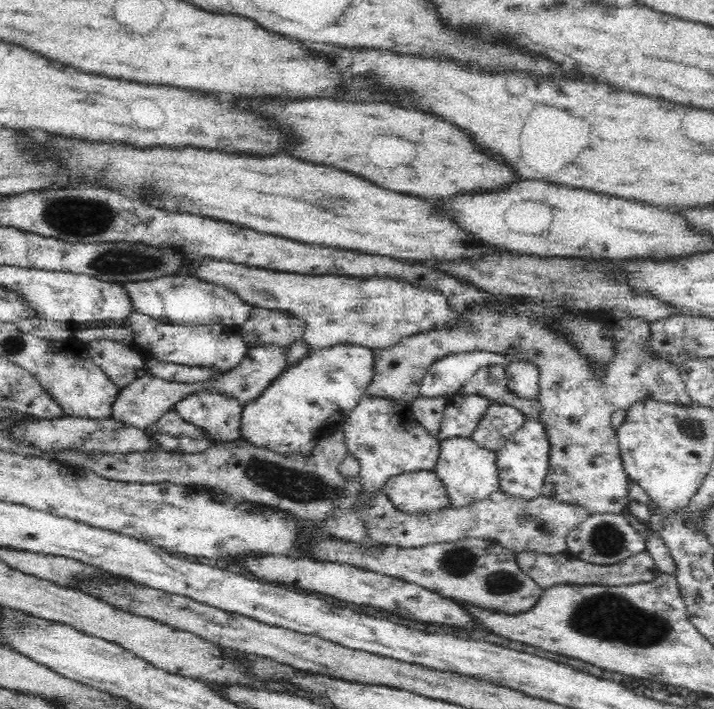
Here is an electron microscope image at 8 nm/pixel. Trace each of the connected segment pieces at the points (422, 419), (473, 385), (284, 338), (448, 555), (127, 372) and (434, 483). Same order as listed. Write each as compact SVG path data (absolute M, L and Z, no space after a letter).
M420 396L410 404L415 419L436 439L441 433L446 406L448 406L446 397L426 398Z
M497 362L478 368L476 374L466 382L459 394L479 394L500 405L513 406L521 410L528 418L537 418L539 411L542 410L542 407L538 405L538 399L526 400L510 393L506 385L505 368L506 364Z
M254 307L250 318L238 329L249 347L268 345L286 350L303 338L306 327L306 322L290 312Z
M288 513L297 524L299 536L294 540L301 557L315 561L348 564L374 573L402 579L412 584L454 599L458 603L517 615L533 609L542 596L543 588L518 565L516 554L498 541L465 538L454 542L429 544L417 548L379 545L366 549L357 542L335 537L322 537L320 522L298 519Z
M90 340L87 352L91 361L119 388L131 385L148 373L142 355L116 340Z
M417 470L390 477L383 487L388 499L404 513L422 513L446 509L450 505L447 489L434 471Z

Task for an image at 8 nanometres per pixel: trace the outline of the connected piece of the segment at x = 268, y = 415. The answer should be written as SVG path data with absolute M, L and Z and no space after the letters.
M336 344L309 351L304 360L288 367L241 414L240 436L256 446L282 456L309 457L320 440L318 428L342 426L351 410L362 400L374 374L373 349Z

